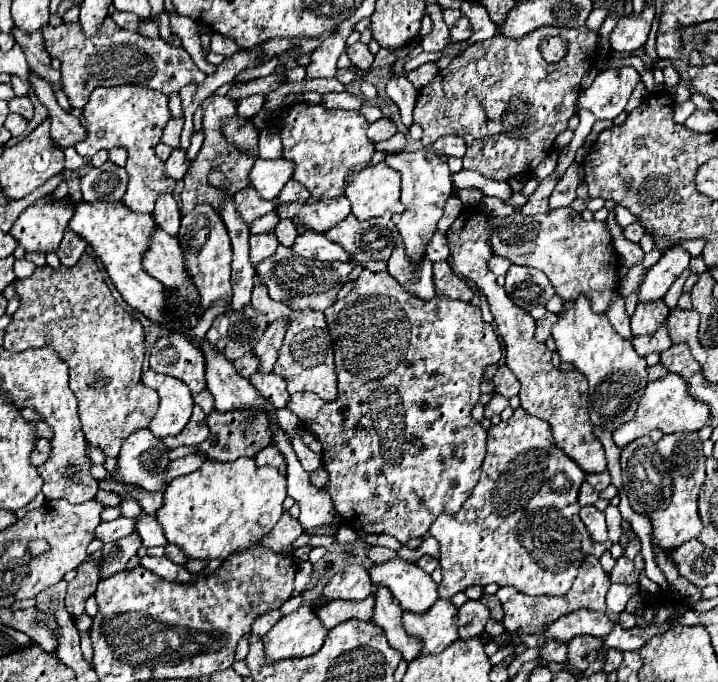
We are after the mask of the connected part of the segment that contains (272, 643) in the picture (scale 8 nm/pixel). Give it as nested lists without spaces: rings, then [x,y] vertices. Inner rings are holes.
[[[300,606],[296,612],[280,618],[266,636],[262,636],[264,642],[264,654],[268,662],[278,662],[284,660],[288,656],[312,656],[320,650],[320,646],[324,644],[328,630],[322,626],[322,622],[314,616],[312,608],[308,606]]]

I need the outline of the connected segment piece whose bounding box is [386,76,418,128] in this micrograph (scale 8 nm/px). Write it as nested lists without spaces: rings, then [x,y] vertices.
[[[392,76],[386,86],[386,92],[388,92],[390,100],[398,106],[400,116],[402,116],[402,124],[406,128],[410,128],[414,124],[412,110],[414,110],[414,100],[416,100],[418,90],[404,76]]]

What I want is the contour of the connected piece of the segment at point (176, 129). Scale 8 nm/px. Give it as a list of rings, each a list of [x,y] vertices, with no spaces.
[[[182,118],[180,120],[170,120],[168,126],[164,128],[161,141],[168,144],[173,149],[180,147],[180,135],[182,131]]]

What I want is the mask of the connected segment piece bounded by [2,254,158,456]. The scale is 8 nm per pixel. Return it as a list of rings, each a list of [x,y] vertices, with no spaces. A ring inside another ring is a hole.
[[[82,254],[76,266],[52,270],[48,266],[36,268],[32,276],[24,280],[14,280],[16,296],[20,298],[20,308],[14,312],[12,322],[4,334],[4,348],[10,352],[22,352],[28,348],[52,348],[70,368],[70,390],[78,398],[78,416],[86,440],[98,446],[108,456],[120,452],[122,442],[140,428],[148,428],[158,406],[158,394],[146,388],[140,380],[142,360],[144,360],[144,330],[142,324],[126,312],[114,298],[104,282],[100,268],[90,254]]]

